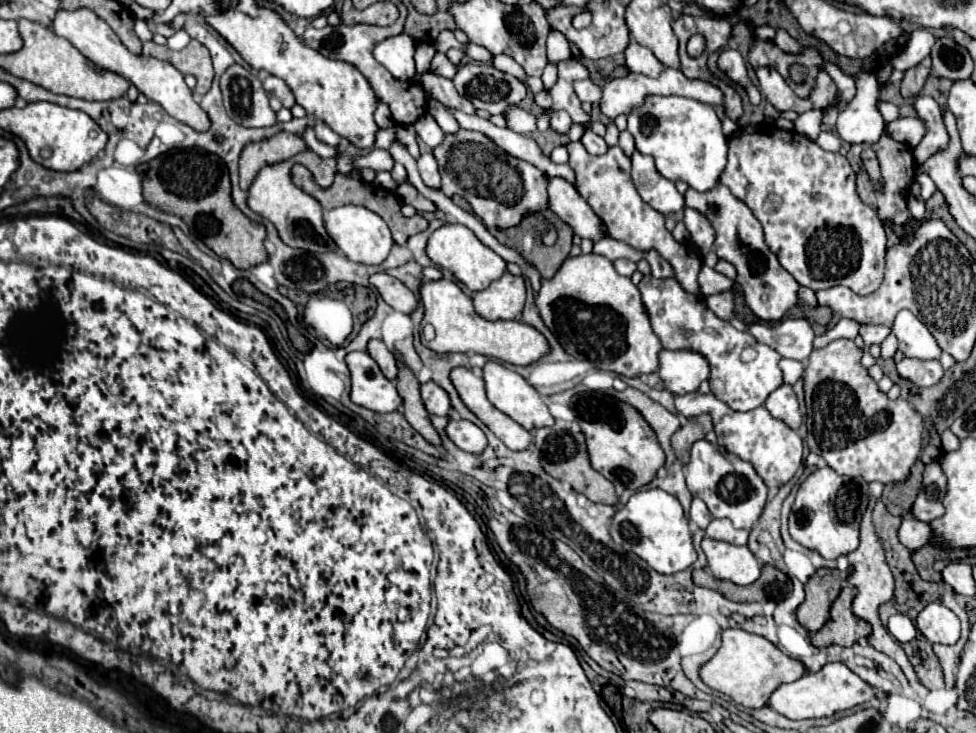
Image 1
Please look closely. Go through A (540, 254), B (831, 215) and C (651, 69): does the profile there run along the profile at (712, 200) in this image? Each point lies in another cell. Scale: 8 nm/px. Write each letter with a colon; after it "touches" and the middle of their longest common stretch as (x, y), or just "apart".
A: apart
B: touches (762, 231)
C: apart

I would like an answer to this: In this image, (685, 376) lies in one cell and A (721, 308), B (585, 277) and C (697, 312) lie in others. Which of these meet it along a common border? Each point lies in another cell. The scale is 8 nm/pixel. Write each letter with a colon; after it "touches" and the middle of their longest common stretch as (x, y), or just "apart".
A: apart
B: touches (658, 360)
C: touches (695, 352)

